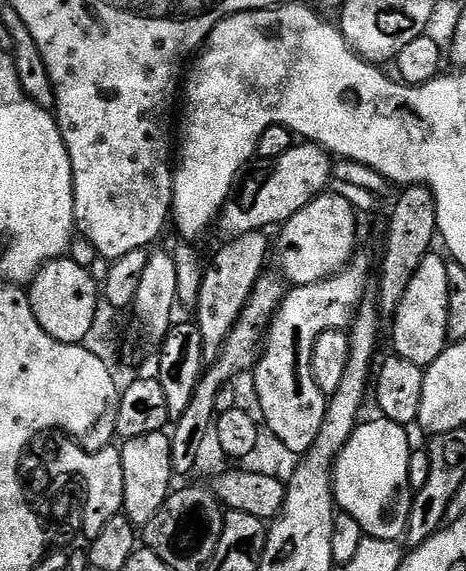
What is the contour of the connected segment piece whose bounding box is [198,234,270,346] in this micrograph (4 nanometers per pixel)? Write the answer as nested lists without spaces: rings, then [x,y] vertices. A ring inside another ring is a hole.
[[[249,234],[241,240],[233,241],[224,252],[224,257],[217,262],[216,268],[207,269],[204,284],[200,288],[200,328],[209,345],[223,345],[229,332],[235,327],[240,314],[254,296],[254,289],[265,271],[264,259],[270,256],[270,240],[264,234]]]

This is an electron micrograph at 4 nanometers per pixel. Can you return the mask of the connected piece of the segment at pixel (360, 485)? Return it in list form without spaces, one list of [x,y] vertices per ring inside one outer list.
[[[375,418],[364,424],[348,440],[344,448],[344,460],[348,468],[339,469],[334,480],[334,499],[345,513],[354,517],[361,524],[365,537],[373,536],[383,540],[399,541],[400,536],[407,537],[410,532],[410,521],[414,515],[414,488],[412,492],[412,476],[414,476],[414,454],[412,444],[408,441],[409,429],[393,420]]]

